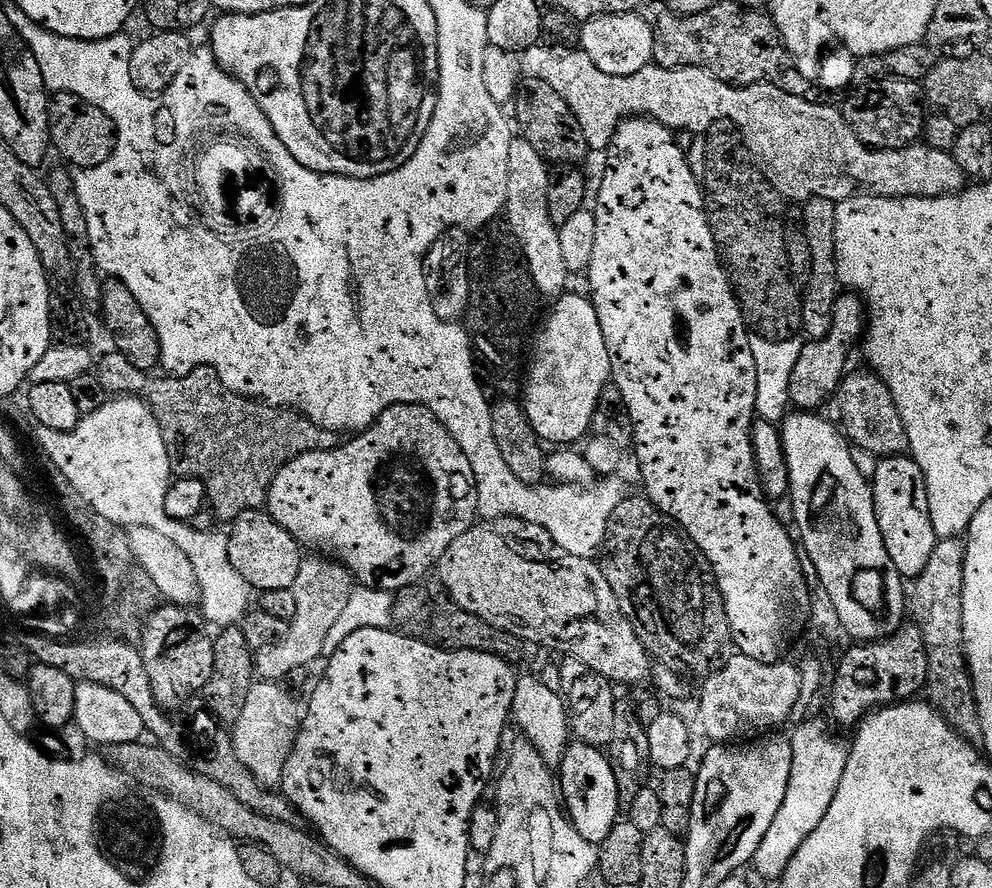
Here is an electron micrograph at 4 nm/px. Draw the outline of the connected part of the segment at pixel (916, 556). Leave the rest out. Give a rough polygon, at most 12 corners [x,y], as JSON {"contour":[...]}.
{"contour":[[908,454],[870,472],[891,566],[919,577],[938,543]]}

